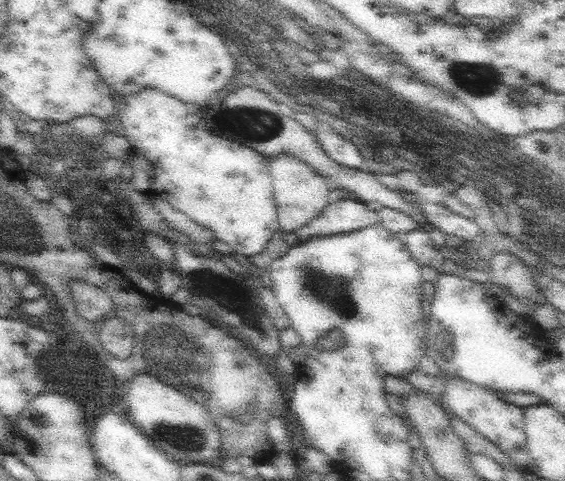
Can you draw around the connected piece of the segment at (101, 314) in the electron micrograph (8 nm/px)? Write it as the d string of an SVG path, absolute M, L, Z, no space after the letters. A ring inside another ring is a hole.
M74 276L68 286L80 318L84 318L86 322L104 322L108 316L112 316L114 302L110 300L110 294L106 290L86 284L80 276Z

